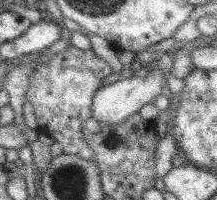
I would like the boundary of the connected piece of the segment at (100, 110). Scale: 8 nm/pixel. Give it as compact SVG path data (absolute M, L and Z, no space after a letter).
M155 66L153 69L148 68L145 76L131 76L128 78L119 78L117 81L101 86L93 94L91 106L91 118L97 120L104 126L114 128L133 114L138 113L144 104L151 103L155 96L163 94L164 78L163 72Z

